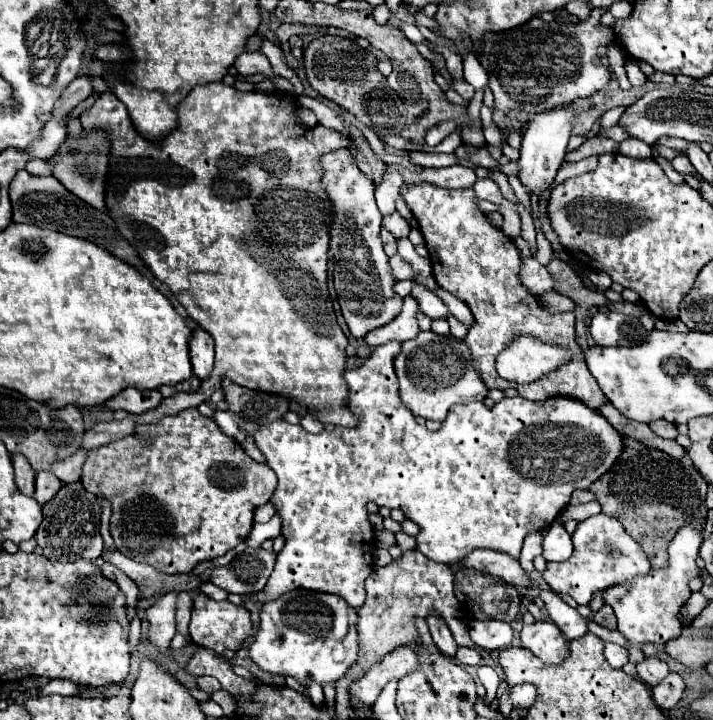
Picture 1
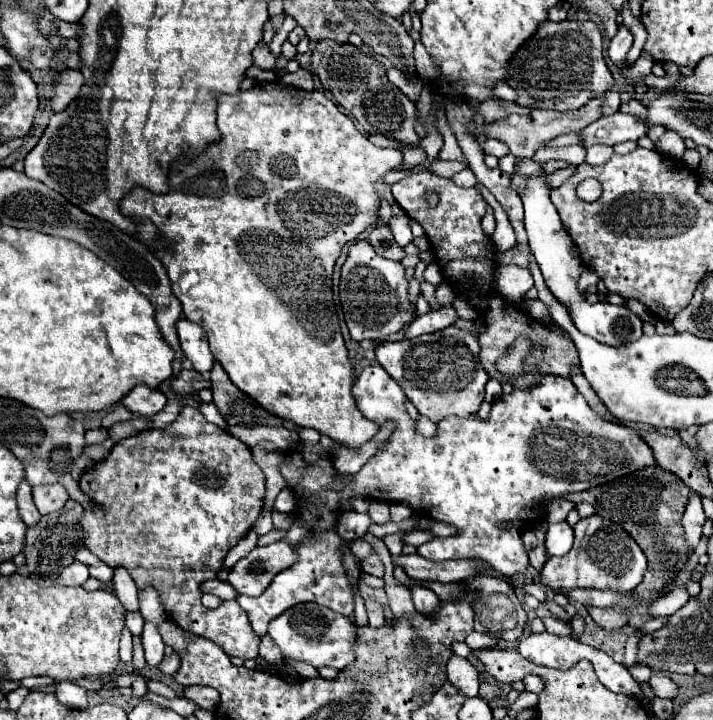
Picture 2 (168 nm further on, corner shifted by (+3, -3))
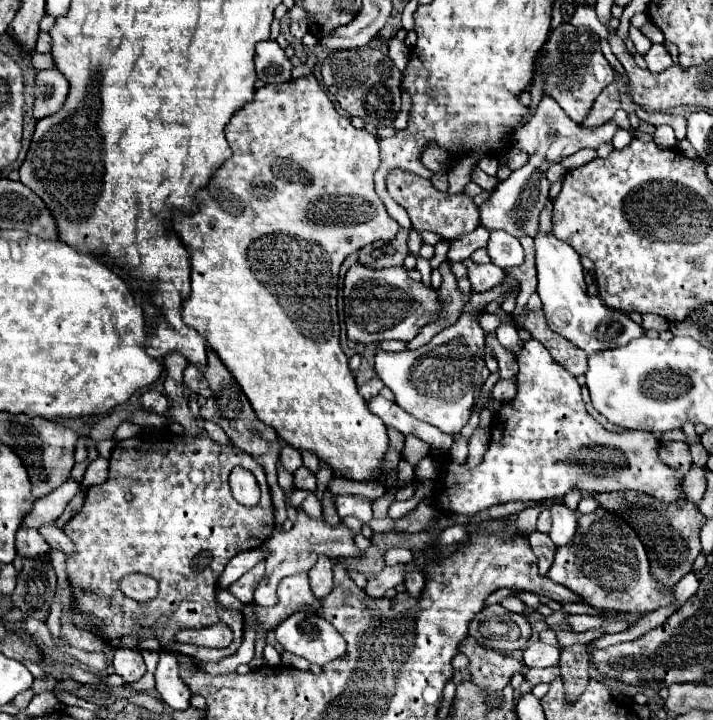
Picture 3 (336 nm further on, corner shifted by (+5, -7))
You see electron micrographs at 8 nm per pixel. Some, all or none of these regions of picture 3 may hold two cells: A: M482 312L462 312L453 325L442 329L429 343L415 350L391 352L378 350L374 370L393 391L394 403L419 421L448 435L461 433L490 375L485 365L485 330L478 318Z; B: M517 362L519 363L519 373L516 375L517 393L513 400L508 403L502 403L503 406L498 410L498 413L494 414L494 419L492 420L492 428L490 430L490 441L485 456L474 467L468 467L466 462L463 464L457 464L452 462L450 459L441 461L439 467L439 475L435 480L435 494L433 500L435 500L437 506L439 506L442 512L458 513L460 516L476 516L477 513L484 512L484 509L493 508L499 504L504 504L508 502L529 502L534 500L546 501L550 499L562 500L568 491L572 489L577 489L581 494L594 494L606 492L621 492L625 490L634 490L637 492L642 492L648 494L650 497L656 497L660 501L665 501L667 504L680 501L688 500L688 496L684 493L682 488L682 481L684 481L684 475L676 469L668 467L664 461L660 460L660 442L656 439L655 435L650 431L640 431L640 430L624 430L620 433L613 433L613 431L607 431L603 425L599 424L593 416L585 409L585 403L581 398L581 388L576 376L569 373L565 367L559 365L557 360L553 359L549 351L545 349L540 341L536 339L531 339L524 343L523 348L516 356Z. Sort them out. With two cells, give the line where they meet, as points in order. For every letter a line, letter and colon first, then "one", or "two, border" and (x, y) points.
A: one
B: one

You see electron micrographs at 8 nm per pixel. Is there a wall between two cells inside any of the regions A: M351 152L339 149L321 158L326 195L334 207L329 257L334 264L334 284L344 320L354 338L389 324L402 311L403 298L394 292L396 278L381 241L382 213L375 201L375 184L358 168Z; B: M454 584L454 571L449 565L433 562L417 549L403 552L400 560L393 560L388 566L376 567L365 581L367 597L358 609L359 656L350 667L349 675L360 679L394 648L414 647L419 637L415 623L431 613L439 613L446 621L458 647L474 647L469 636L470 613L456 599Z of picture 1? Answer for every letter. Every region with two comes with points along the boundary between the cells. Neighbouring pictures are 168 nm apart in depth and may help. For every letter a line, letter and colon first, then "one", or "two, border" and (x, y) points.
A: one
B: one

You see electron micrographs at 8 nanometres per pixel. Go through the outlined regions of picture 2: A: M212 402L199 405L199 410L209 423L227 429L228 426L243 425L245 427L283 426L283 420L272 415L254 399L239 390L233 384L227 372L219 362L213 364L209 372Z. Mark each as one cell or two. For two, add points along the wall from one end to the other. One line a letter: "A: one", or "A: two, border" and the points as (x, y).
A: two, border (211, 402), (216, 406), (227, 426)

